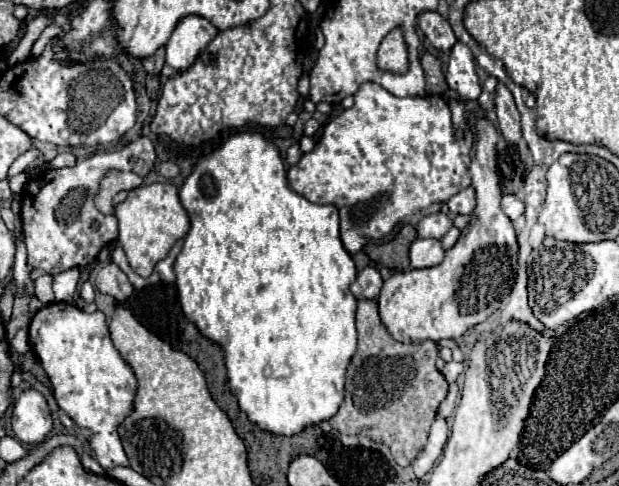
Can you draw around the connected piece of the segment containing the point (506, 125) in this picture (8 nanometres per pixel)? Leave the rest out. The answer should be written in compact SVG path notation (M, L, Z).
M498 82L498 86L496 86L496 114L498 114L498 124L500 124L502 136L506 140L514 142L518 146L520 154L524 154L524 138L520 134L520 114L516 110L510 90L502 82Z

